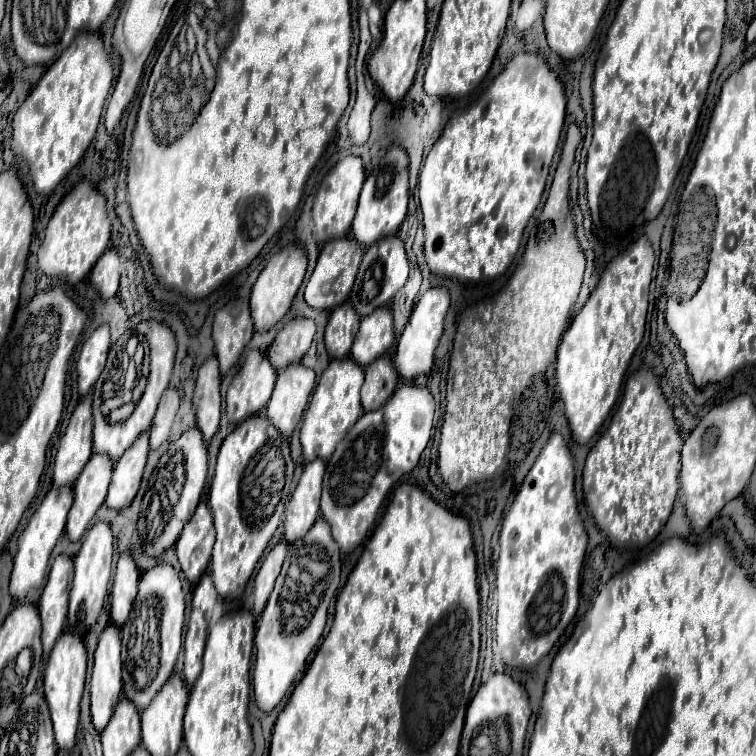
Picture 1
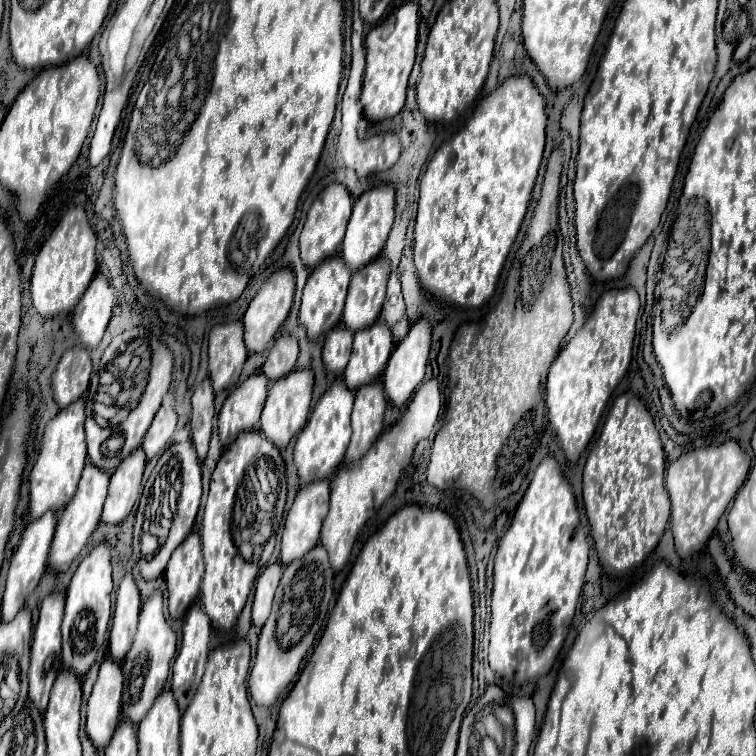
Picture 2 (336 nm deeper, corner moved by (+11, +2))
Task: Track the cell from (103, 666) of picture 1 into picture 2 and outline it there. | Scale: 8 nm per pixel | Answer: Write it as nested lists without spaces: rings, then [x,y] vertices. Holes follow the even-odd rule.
[[[105,658],[103,664],[99,666],[99,678],[93,686],[93,692],[89,696],[89,704],[87,704],[87,734],[93,740],[95,748],[103,750],[105,744],[109,744],[109,736],[113,734],[113,728],[117,726],[119,720],[119,696],[123,692],[123,672],[121,666],[113,660],[113,658]]]

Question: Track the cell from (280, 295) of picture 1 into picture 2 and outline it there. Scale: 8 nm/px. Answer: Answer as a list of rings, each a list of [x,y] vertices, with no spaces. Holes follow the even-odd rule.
[[[279,268],[275,270],[257,290],[253,296],[245,316],[243,316],[243,326],[245,326],[245,344],[249,352],[263,352],[267,344],[275,338],[279,326],[285,322],[291,304],[293,304],[293,294],[295,294],[295,276],[289,268]]]

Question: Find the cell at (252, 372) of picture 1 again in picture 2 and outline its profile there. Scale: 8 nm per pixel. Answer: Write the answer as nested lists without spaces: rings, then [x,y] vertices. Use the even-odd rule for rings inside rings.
[[[255,372],[227,396],[219,412],[219,438],[223,448],[227,448],[239,432],[253,430],[253,426],[259,424],[267,390],[267,378],[261,372]]]

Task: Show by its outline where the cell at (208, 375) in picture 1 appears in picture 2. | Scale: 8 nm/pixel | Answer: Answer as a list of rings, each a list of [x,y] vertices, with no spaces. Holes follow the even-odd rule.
[[[205,378],[197,390],[193,392],[191,398],[193,404],[193,412],[191,412],[191,440],[193,446],[197,450],[199,460],[205,460],[207,456],[207,446],[211,440],[211,424],[213,424],[213,388],[211,388],[211,380]]]

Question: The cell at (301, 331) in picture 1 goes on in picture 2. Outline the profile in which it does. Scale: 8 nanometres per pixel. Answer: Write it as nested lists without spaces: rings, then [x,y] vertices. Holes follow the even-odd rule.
[[[285,332],[271,346],[261,372],[267,376],[269,382],[275,382],[281,376],[287,376],[295,368],[297,354],[299,354],[299,342],[297,342],[297,338]]]

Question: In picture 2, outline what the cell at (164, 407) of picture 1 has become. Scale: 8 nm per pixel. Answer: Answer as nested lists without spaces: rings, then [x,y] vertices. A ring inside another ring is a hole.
[[[163,404],[161,412],[157,412],[157,416],[153,418],[153,424],[149,426],[149,432],[145,434],[143,440],[143,450],[147,454],[147,460],[157,456],[171,442],[175,424],[177,424],[177,414],[173,406]]]

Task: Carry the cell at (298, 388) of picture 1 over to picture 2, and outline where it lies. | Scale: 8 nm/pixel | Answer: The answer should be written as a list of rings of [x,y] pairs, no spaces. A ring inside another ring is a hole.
[[[295,370],[271,386],[263,414],[261,414],[261,432],[277,448],[283,450],[289,444],[289,440],[305,426],[309,418],[309,410],[311,410],[311,396],[313,396],[313,372],[311,370]]]

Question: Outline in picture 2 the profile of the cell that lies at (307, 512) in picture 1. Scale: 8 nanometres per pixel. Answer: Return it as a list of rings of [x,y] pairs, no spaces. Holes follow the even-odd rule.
[[[315,480],[313,484],[303,486],[297,496],[293,506],[287,512],[285,518],[285,528],[283,528],[283,538],[281,538],[281,562],[289,564],[293,560],[299,560],[313,548],[313,544],[319,542],[319,530],[329,512],[329,480]]]

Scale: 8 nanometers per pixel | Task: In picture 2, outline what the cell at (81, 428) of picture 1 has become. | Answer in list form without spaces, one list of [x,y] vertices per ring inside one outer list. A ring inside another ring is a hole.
[[[75,400],[69,408],[63,408],[45,428],[43,446],[39,458],[29,474],[31,482],[31,502],[29,512],[31,520],[41,516],[47,510],[61,510],[73,498],[77,490],[77,482],[81,478],[81,470],[87,460],[87,447],[85,441],[85,400]]]

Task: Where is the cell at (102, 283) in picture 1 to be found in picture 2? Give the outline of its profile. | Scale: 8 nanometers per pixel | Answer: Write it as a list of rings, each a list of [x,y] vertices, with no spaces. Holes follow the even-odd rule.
[[[97,272],[73,312],[75,332],[79,334],[79,340],[85,348],[93,350],[99,344],[107,322],[111,320],[111,310],[113,290],[107,278],[101,272]]]

